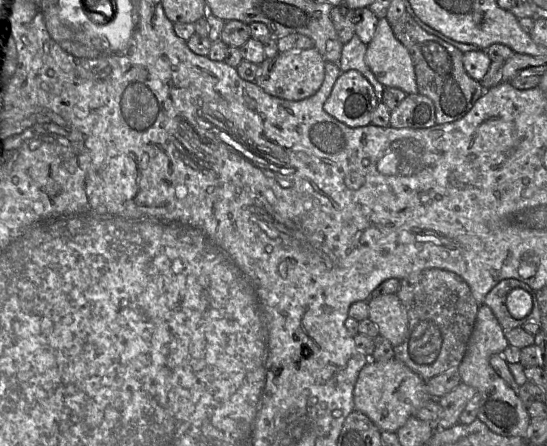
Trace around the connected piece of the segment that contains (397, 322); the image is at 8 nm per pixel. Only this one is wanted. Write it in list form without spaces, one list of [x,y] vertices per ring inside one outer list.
[[[386,294],[368,299],[369,315],[393,347],[403,343],[408,333],[408,316],[397,294]]]

